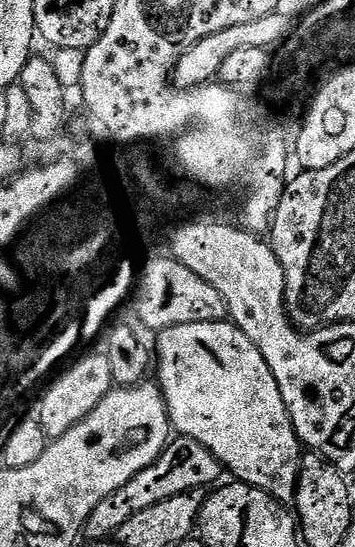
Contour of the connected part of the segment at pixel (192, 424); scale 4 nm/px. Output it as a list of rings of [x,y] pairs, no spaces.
[[[231,321],[222,323],[195,323],[194,325],[174,325],[165,331],[159,332],[157,343],[154,343],[154,375],[158,380],[161,393],[164,395],[166,409],[168,410],[169,421],[177,436],[198,441],[198,445],[206,445],[214,457],[218,457],[221,468],[228,471],[239,482],[262,489],[270,498],[276,499],[279,503],[292,505],[296,502],[296,486],[300,476],[300,461],[302,458],[302,444],[296,435],[294,425],[290,421],[290,413],[286,409],[286,401],[282,401],[282,393],[278,389],[278,381],[274,381],[274,373],[270,373],[270,365],[262,357],[260,350],[253,345],[250,337],[236,328]]]

